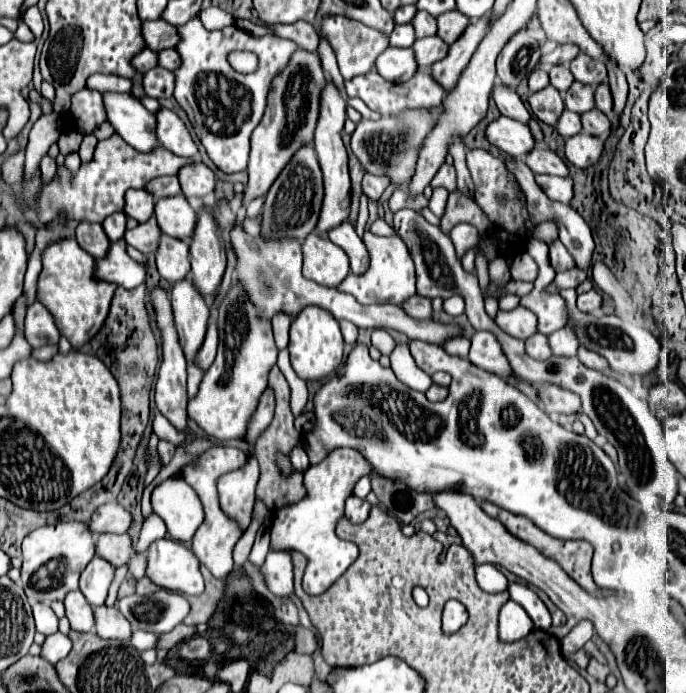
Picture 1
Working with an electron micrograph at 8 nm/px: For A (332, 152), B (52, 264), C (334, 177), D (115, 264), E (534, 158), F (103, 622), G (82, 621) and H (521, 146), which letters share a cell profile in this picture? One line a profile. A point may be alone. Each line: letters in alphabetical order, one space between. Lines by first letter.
A C
B
D
E
F
G
H

